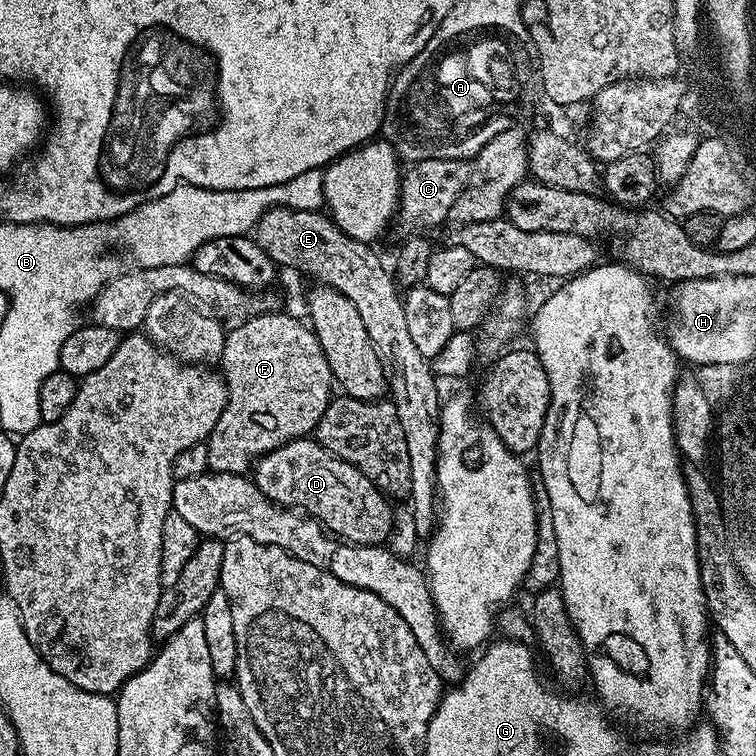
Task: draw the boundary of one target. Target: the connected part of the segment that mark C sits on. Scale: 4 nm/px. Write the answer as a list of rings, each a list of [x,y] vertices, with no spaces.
[[[430,158],[409,163],[400,178],[400,203],[398,221],[404,234],[420,234],[424,228],[445,223],[451,204],[467,186],[470,164],[467,159]]]

